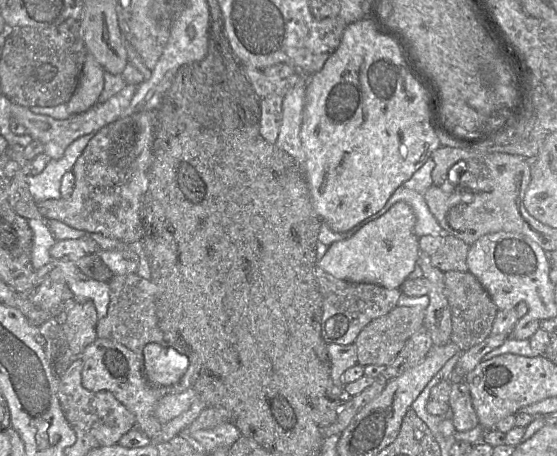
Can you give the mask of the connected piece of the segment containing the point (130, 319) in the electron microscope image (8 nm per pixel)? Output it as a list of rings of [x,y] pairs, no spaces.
[[[136,273],[113,275],[109,284],[109,304],[105,317],[98,319],[96,334],[98,338],[114,340],[143,361],[143,348],[148,343],[157,343],[163,347],[171,347],[165,340],[159,327],[157,317],[157,287],[148,279]]]

